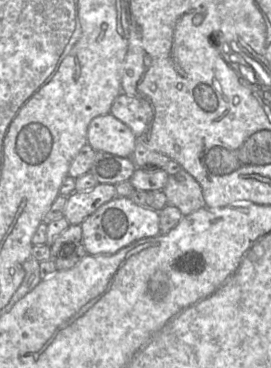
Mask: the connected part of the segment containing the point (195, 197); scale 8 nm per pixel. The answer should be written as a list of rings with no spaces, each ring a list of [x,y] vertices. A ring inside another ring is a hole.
[[[185,170],[169,175],[162,191],[168,205],[177,207],[184,216],[206,207],[200,184]]]

